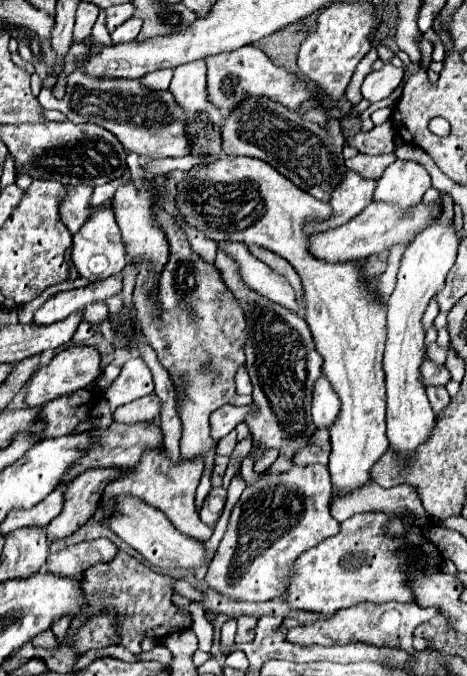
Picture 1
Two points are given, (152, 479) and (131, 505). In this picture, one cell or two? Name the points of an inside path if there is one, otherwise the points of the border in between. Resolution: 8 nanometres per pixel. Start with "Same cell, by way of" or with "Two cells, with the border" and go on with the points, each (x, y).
Two cells, with the border (105, 520), (112, 514), (113, 500), (118, 495), (137, 495), (147, 504), (163, 512), (182, 535), (203, 543)

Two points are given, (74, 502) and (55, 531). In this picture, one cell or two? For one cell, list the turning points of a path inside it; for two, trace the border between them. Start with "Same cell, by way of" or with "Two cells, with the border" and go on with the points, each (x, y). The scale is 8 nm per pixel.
Same cell, by way of (68, 517)

